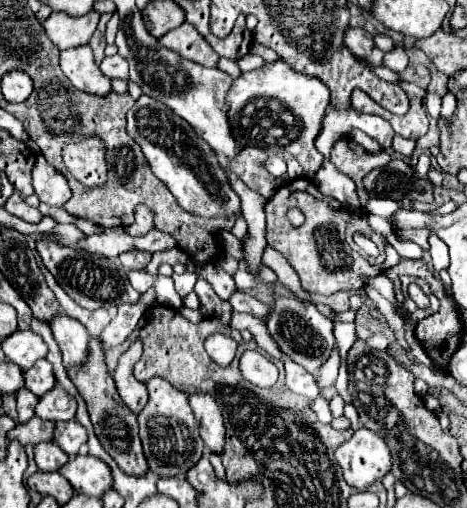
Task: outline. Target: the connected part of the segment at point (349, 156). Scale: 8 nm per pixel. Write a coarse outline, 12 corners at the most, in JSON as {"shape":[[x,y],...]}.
{"shape":[[352,138],[332,150],[332,164],[356,184],[360,202],[368,202],[362,178],[390,162],[382,150],[366,152]]}

